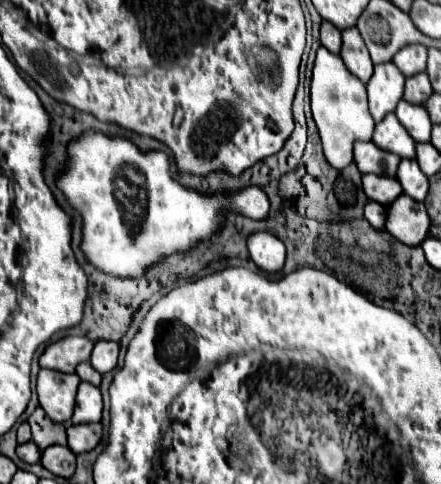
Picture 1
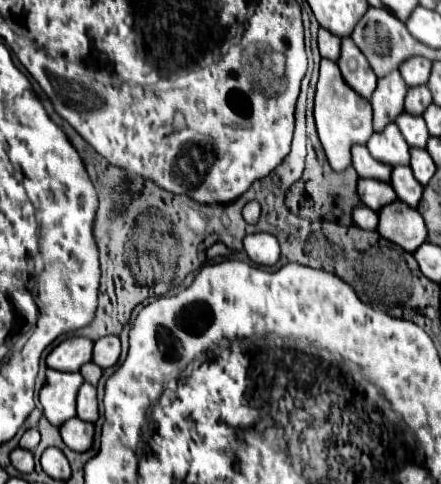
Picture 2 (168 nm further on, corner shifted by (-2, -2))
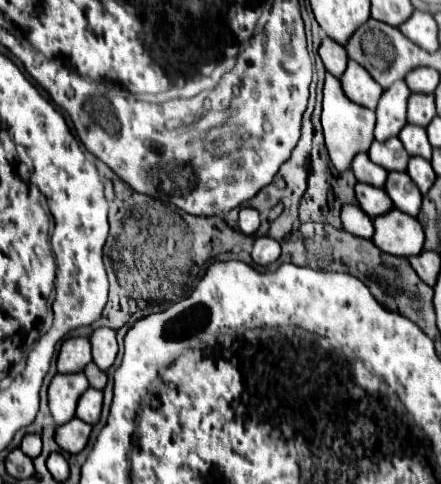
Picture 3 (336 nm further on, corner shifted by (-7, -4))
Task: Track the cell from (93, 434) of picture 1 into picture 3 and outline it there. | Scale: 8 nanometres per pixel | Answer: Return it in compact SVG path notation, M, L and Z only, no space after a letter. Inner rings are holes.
M72 418L68 424L62 424L56 428L54 438L62 450L66 450L70 454L78 454L86 446L86 442L90 438L90 430L92 430L90 424L82 422L80 418Z

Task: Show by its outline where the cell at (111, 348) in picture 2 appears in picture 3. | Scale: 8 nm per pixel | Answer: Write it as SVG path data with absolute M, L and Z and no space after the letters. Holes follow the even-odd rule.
M96 328L90 336L92 344L92 358L94 362L102 368L108 370L118 354L118 344L116 344L116 332L112 328Z

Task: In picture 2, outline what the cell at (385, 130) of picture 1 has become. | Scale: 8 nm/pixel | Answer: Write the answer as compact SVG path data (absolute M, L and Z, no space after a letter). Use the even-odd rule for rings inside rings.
M389 124L383 132L373 134L367 142L367 148L373 158L397 166L397 164L409 164L409 144L405 142L401 130L397 124Z

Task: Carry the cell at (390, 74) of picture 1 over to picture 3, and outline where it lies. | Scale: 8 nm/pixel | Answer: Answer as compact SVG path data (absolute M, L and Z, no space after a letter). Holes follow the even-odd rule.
M404 80L392 84L392 88L384 90L376 108L376 130L374 138L378 142L386 142L388 138L398 136L398 132L406 126L406 102L410 90Z

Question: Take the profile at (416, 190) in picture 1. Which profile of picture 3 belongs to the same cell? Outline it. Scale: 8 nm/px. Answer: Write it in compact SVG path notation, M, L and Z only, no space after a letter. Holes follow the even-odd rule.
M392 172L388 174L388 180L384 184L384 192L390 196L392 204L410 214L410 216L416 216L418 210L420 210L420 204L422 204L422 194L420 190L412 184L412 180L408 178L406 172Z

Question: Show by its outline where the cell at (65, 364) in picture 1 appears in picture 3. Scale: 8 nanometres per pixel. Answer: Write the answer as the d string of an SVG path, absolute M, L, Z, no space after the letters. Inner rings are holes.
M68 338L58 352L58 372L60 374L74 374L82 372L86 364L92 362L90 342L88 338Z

